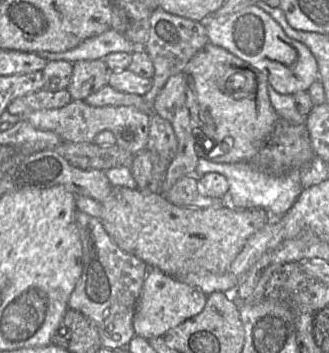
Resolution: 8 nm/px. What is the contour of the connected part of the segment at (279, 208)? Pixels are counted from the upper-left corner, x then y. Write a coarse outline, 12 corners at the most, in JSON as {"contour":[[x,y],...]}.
{"contour":[[199,158],[194,176],[226,177],[226,204],[280,218],[302,192],[300,169]]}

